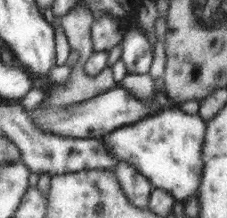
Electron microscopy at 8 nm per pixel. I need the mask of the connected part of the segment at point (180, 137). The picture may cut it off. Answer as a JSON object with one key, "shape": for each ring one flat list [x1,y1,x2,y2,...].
{"shape":[[166,107,135,124,115,129,103,141,105,151,113,159,134,166,154,186,169,192,175,200,183,202,189,195,195,194,201,178,201,142,204,132,205,122,198,114,188,114]]}

